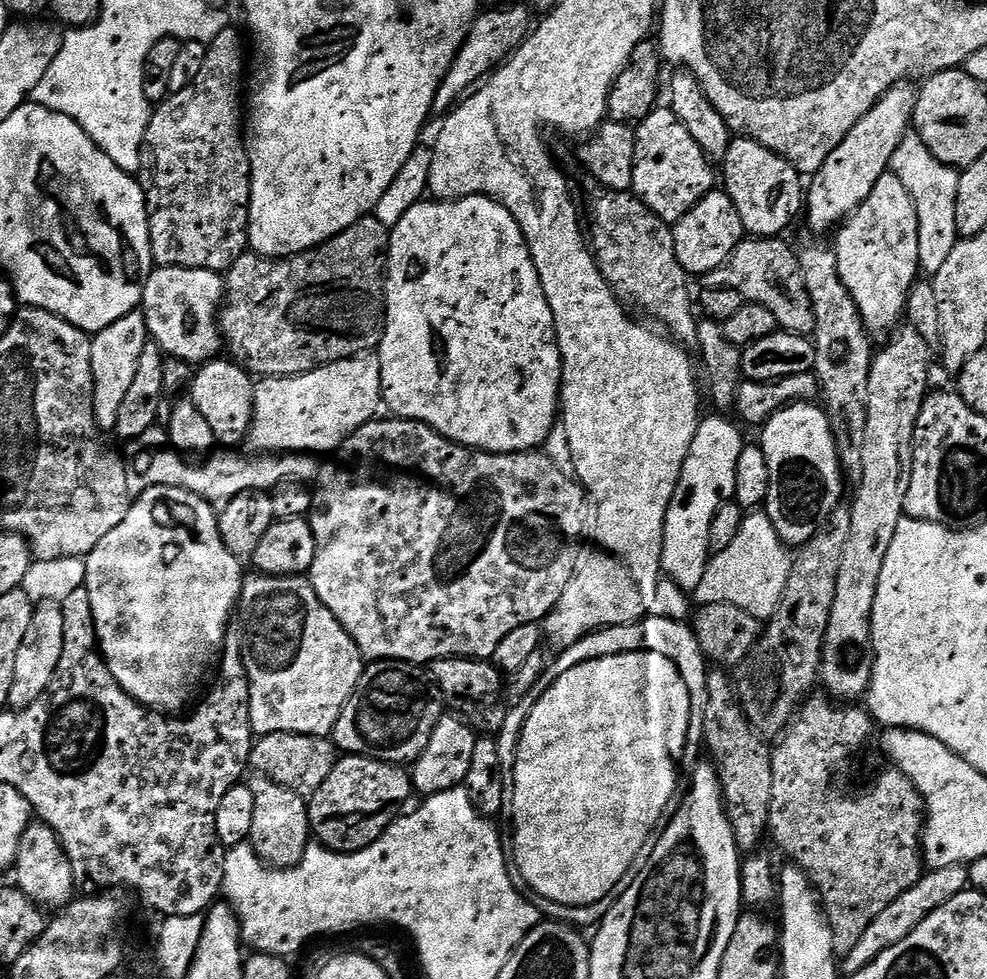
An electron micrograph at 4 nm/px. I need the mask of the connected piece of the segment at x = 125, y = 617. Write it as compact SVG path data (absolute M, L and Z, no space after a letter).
M157 484L143 489L139 495L140 497L137 500L135 497L131 501L126 518L113 523L109 527L112 529L93 546L92 553L86 556L84 587L87 588L90 594L90 606L94 610L96 639L100 645L100 654L107 662L110 674L114 674L118 686L122 686L122 690L126 695L132 696L137 702L143 704L146 708L151 708L154 712L180 714L193 703L192 696L199 690L200 683L207 678L208 671L211 668L213 671L214 665L217 663L218 655L216 656L216 651L219 650L220 643L224 640L224 631L230 628L228 615L231 612L233 615L240 598L240 589L242 587L242 575L240 576L241 561L230 550L226 550L220 533L217 509L213 505L207 504L201 496L195 496L174 486L158 486Z

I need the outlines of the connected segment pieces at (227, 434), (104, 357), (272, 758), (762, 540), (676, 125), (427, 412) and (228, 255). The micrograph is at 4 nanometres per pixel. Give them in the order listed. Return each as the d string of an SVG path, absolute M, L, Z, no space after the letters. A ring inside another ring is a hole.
M217 358L207 361L195 369L190 399L202 418L214 430L217 441L224 446L237 445L252 426L252 411L256 401L256 384L247 368L231 359ZM224 443L224 444L223 444Z
M137 310L118 318L116 322L110 322L102 331L92 336L92 373L94 374L94 414L96 422L101 429L115 429L118 422L118 409L126 399L126 393L130 390L130 382L134 382L134 373L138 371L138 358L142 358L142 350L150 343L148 327L143 311Z
M271 732L253 743L250 768L253 773L270 778L308 798L318 790L318 786L322 786L326 774L330 774L337 759L338 752L331 739L322 736L303 736L293 732Z
M749 511L742 522L742 530L738 530L738 538L734 538L726 550L715 553L709 559L706 574L702 574L702 582L698 582L694 593L695 603L733 604L757 620L767 621L782 602L791 569L789 545L774 530L767 511Z
M660 106L639 121L634 128L634 178L631 191L658 218L675 222L691 210L696 203L713 191L718 176L712 173L713 165L708 156L690 138L690 130L673 114L671 107Z
M463 196L460 200L446 200L443 202L421 202L414 204L406 214L396 224L391 225L388 238L388 247L386 249L386 291L384 294L384 335L380 337L380 347L378 355L380 357L380 377L382 378L382 404L385 409L388 408L393 417L402 420L417 420L423 424L428 424L438 434L445 436L447 440L453 440L455 444L462 444L466 448L474 448L482 452L530 452L539 449L548 441L548 436L552 429L558 424L558 409L560 408L560 386L564 375L564 364L560 360L560 347L556 337L556 327L554 326L554 314L550 310L550 302L546 302L546 294L542 290L542 282L538 278L538 270L532 261L532 255L528 250L528 243L522 234L518 222L506 210L488 196Z
M225 26L222 34L218 34L208 45L206 62L202 62L202 70L198 70L198 78L194 78L180 92L174 92L153 111L152 121L144 135L140 147L140 171L138 179L140 188L148 203L148 229L150 230L150 246L152 259L162 268L201 268L211 272L227 273L232 261L245 255L248 248L248 207L250 206L250 190L252 189L252 171L248 161L248 149L242 135L242 96L240 100L240 83L244 80L244 44L232 26Z

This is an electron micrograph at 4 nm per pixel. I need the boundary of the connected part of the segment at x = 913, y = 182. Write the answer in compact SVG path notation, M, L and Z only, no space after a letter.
M915 134L906 135L902 138L902 142L898 142L890 171L899 178L902 186L906 186L906 190L910 190L910 198L916 207L921 273L934 274L942 270L946 258L950 258L950 250L954 250L954 246L958 243L954 206L958 200L960 172L948 164L938 162L938 158L930 154L922 138Z

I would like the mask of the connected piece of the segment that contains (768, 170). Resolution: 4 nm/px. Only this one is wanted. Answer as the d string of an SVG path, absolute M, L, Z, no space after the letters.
M736 138L728 147L722 168L723 191L727 192L734 206L738 206L738 218L742 218L742 226L749 237L779 237L795 222L799 212L801 215L806 204L805 181L801 173L778 153L766 150L766 146L753 140Z

